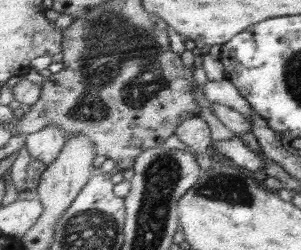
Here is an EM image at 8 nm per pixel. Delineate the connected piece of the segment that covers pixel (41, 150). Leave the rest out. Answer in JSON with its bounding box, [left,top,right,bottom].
[25,124,66,167]

